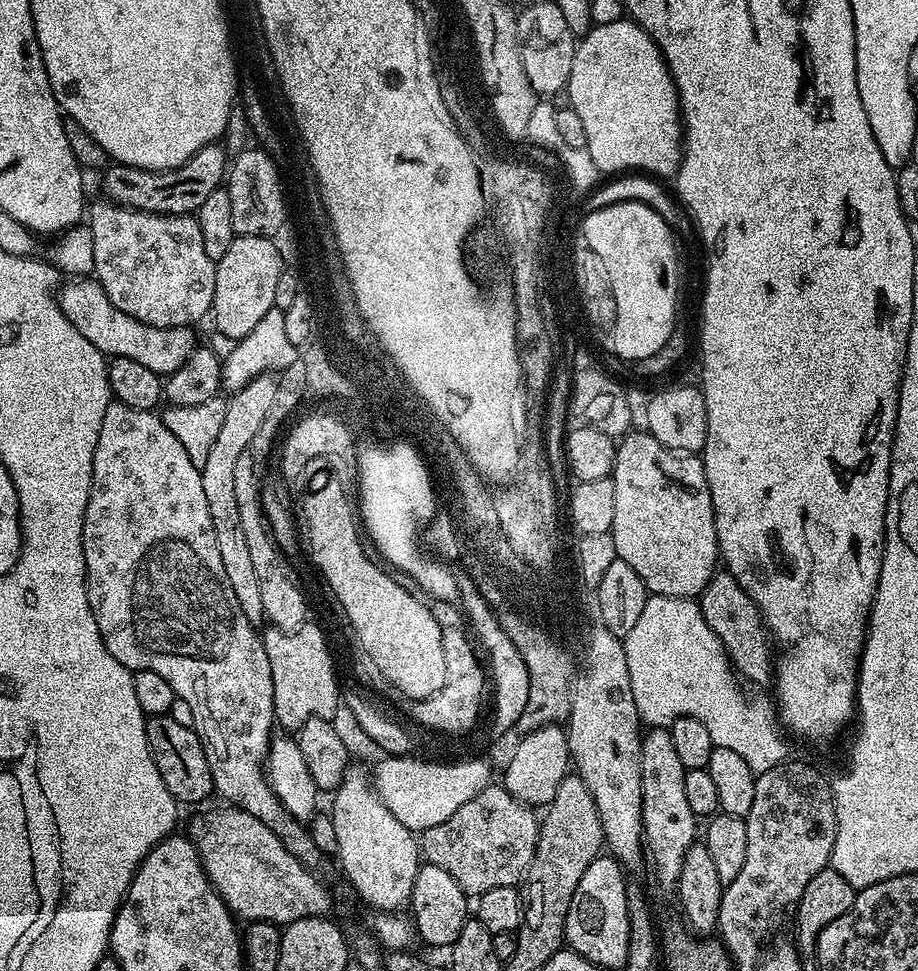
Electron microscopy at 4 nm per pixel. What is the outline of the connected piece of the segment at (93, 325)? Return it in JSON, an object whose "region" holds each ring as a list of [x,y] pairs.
{"region":[[[72,278],[67,282],[69,284],[65,288],[63,285],[58,292],[62,314],[66,314],[66,318],[70,318],[70,326],[74,326],[74,330],[78,330],[78,334],[82,334],[82,338],[103,352],[105,357],[125,356],[167,378],[171,372],[178,370],[178,366],[182,366],[182,362],[186,362],[186,358],[190,358],[198,346],[191,327],[155,328],[126,314],[117,301],[108,297],[95,278]]]}

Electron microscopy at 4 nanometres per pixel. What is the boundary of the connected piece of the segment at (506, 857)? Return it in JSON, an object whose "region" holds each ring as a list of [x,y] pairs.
{"region":[[[489,783],[466,806],[458,806],[446,822],[422,833],[418,843],[423,859],[446,870],[470,898],[478,898],[494,886],[515,888],[527,877],[540,837],[540,820],[532,812],[499,783]]]}

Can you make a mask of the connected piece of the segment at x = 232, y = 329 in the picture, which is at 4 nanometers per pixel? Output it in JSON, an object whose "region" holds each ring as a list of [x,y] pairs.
{"region":[[[238,236],[234,238],[234,242],[230,242],[230,250],[226,250],[226,254],[222,254],[222,258],[216,261],[216,277],[214,278],[214,302],[212,303],[212,311],[210,313],[211,319],[216,319],[216,328],[225,336],[229,342],[240,341],[248,334],[250,330],[254,329],[254,326],[258,325],[258,322],[265,317],[266,312],[271,308],[276,307],[274,302],[274,290],[278,287],[278,274],[282,271],[282,263],[280,264],[280,252],[272,245],[273,241],[267,236]]]}

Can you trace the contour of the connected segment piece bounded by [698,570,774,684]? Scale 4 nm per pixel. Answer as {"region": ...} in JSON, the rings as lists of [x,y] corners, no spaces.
{"region":[[[720,570],[708,581],[698,597],[698,603],[702,618],[706,618],[706,626],[710,626],[710,630],[714,630],[714,634],[722,642],[733,669],[745,681],[748,679],[756,684],[764,684],[768,680],[769,683],[774,676],[774,644],[750,594],[742,590],[742,586],[728,571]]]}

